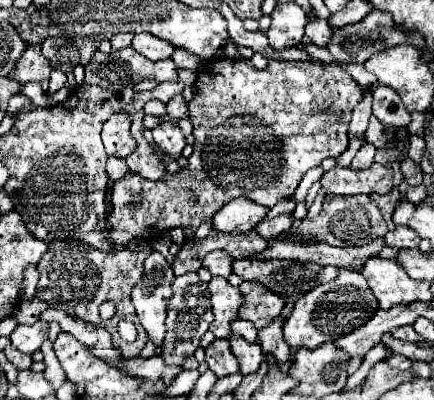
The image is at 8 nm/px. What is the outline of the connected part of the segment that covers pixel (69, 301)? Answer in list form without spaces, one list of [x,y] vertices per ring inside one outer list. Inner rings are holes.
[[[65,239],[65,241],[53,241],[49,243],[49,249],[45,257],[41,257],[37,269],[39,269],[39,283],[37,283],[37,297],[49,301],[49,307],[67,309],[67,313],[73,313],[85,321],[93,321],[101,327],[107,327],[111,335],[115,337],[117,347],[125,357],[137,357],[141,347],[145,347],[147,337],[145,329],[141,329],[141,323],[137,321],[137,313],[133,313],[131,303],[131,289],[143,275],[143,263],[153,253],[153,247],[145,247],[141,251],[131,251],[127,247],[119,247],[115,251],[99,251],[91,245],[85,245],[77,239]],[[103,277],[115,277],[115,285],[109,279]],[[103,301],[113,301],[117,305],[117,315],[113,321],[101,321],[99,317],[99,305]],[[121,319],[129,319],[137,325],[137,339],[133,343],[125,343],[117,335],[117,323]]]

